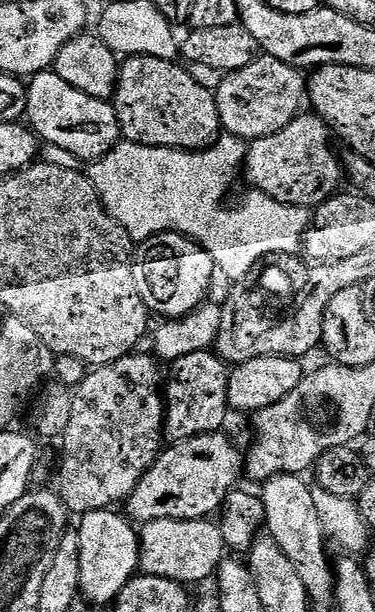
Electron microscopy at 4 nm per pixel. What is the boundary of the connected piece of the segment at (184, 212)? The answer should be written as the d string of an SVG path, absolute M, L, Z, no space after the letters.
M121 142L113 151L96 161L94 168L97 169L90 171L88 177L103 206L109 211L109 216L115 218L123 230L127 230L130 240L149 242L160 237L162 232L179 232L207 250L213 259L214 269L220 275L222 272L229 282L245 282L248 281L249 271L260 260L302 251L305 231L311 223L311 212L307 208L296 208L273 200L256 190L246 191L242 204L228 204L224 186L217 184L217 160L224 156L221 146L210 146L200 152L186 152L184 148L152 148Z

